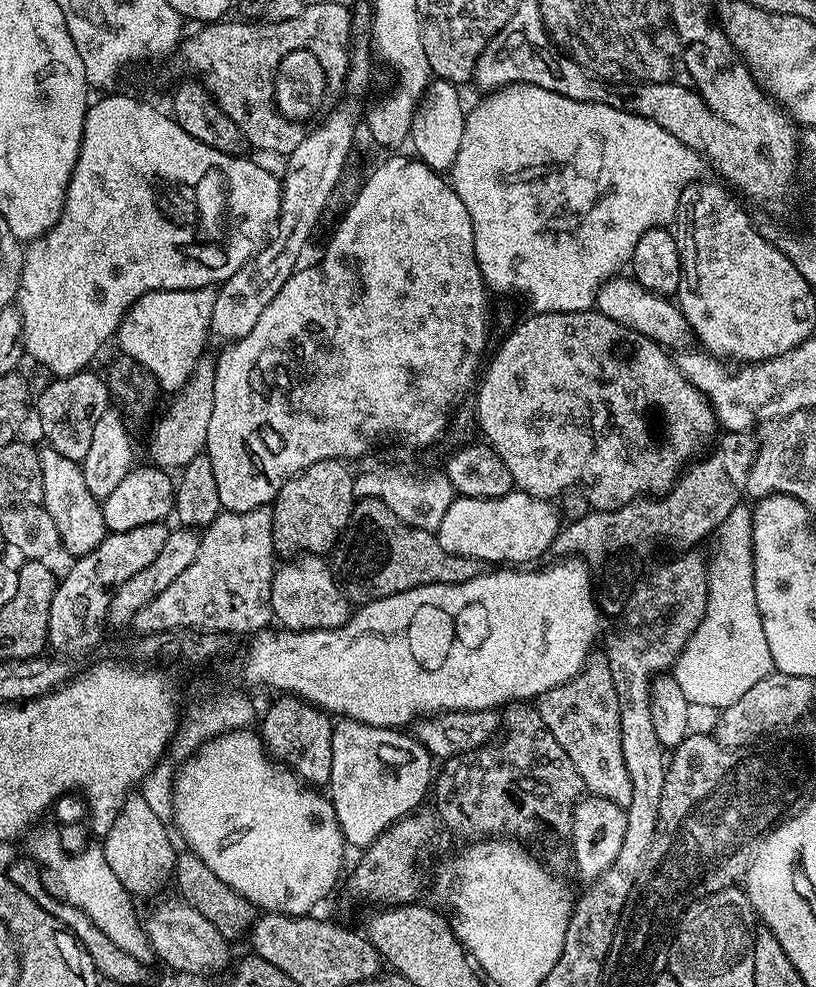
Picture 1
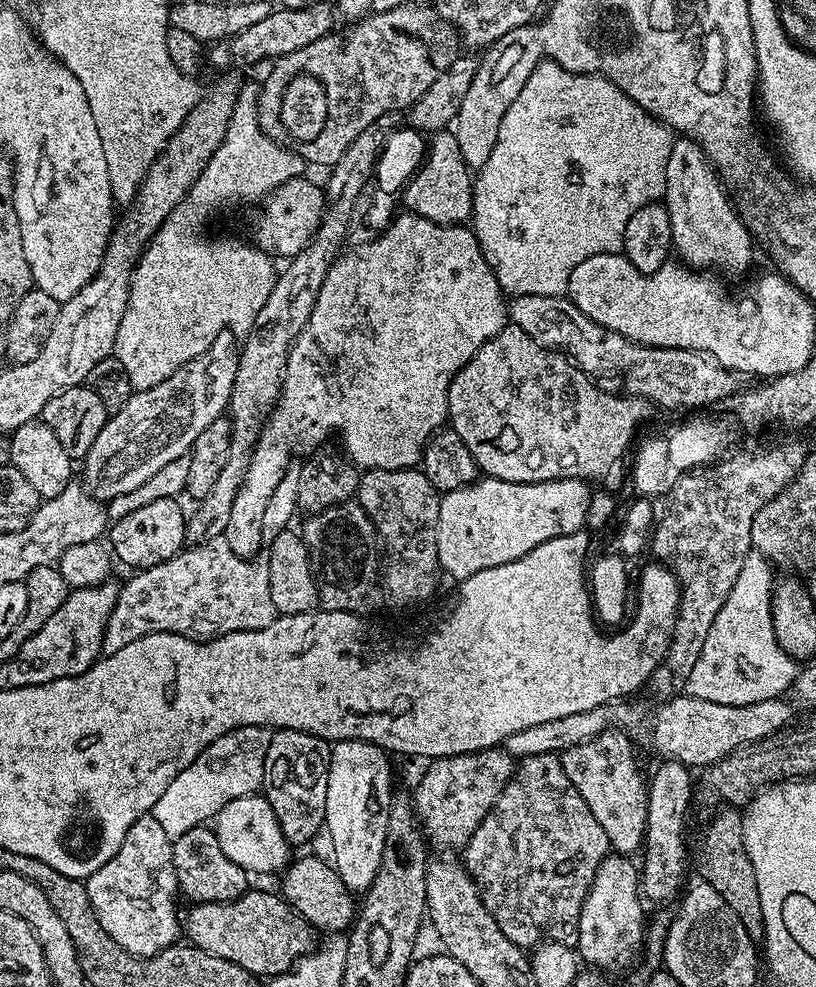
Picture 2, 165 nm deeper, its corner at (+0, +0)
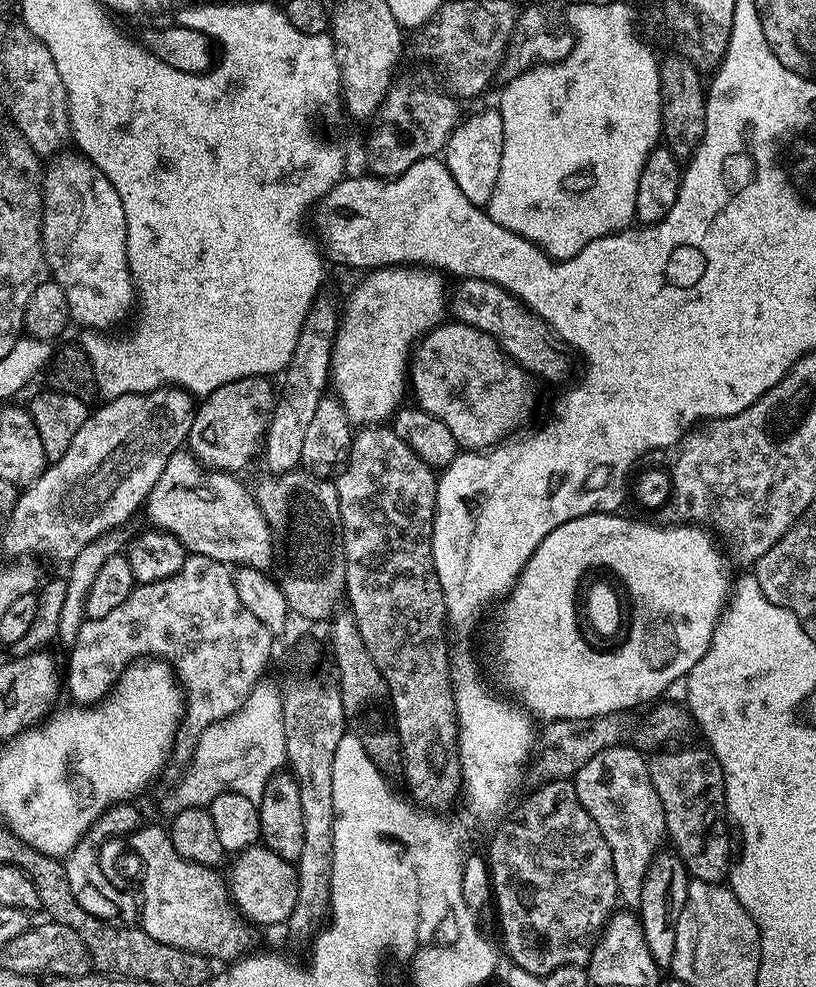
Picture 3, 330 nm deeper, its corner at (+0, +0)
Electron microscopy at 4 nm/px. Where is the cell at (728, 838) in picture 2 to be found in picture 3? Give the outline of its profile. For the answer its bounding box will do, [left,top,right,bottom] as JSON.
[648,747,732,884]

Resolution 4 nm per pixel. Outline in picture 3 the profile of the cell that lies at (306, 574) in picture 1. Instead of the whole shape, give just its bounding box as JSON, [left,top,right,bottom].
[146,450,278,570]

